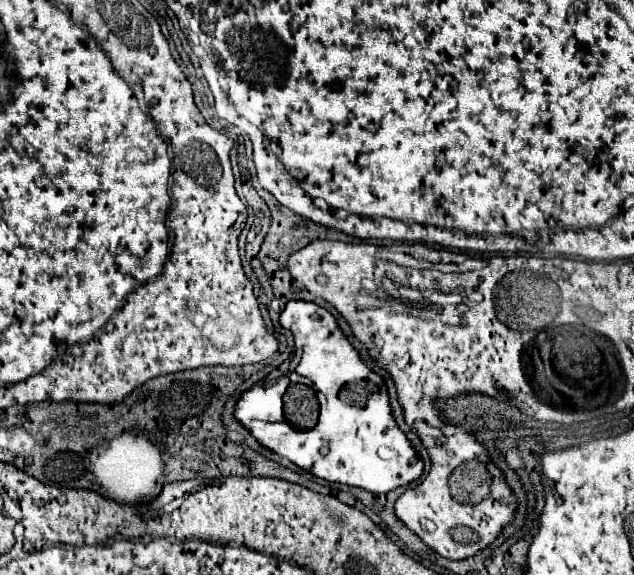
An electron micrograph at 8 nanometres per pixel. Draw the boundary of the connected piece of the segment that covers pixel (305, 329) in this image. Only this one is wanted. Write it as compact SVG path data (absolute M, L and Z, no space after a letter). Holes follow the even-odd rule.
M288 301L286 309L280 313L280 325L288 329L294 335L294 353L288 363L282 363L278 369L268 373L262 381L258 381L250 391L244 391L234 409L234 419L250 431L250 435L266 449L274 451L276 455L292 461L300 469L310 471L312 475L328 481L328 483L340 483L350 487L360 487L370 493L388 493L396 487L404 487L410 481L418 479L422 475L422 463L418 463L418 455L414 453L410 441L396 425L390 403L388 403L388 391L384 387L382 377L374 375L372 369L368 369L354 347L350 347L348 339L338 329L334 317L318 307L316 303L308 301ZM290 385L304 385L314 391L318 399L318 421L314 427L304 429L302 419L304 413L300 413L298 425L292 425L286 419L284 411L284 393Z

